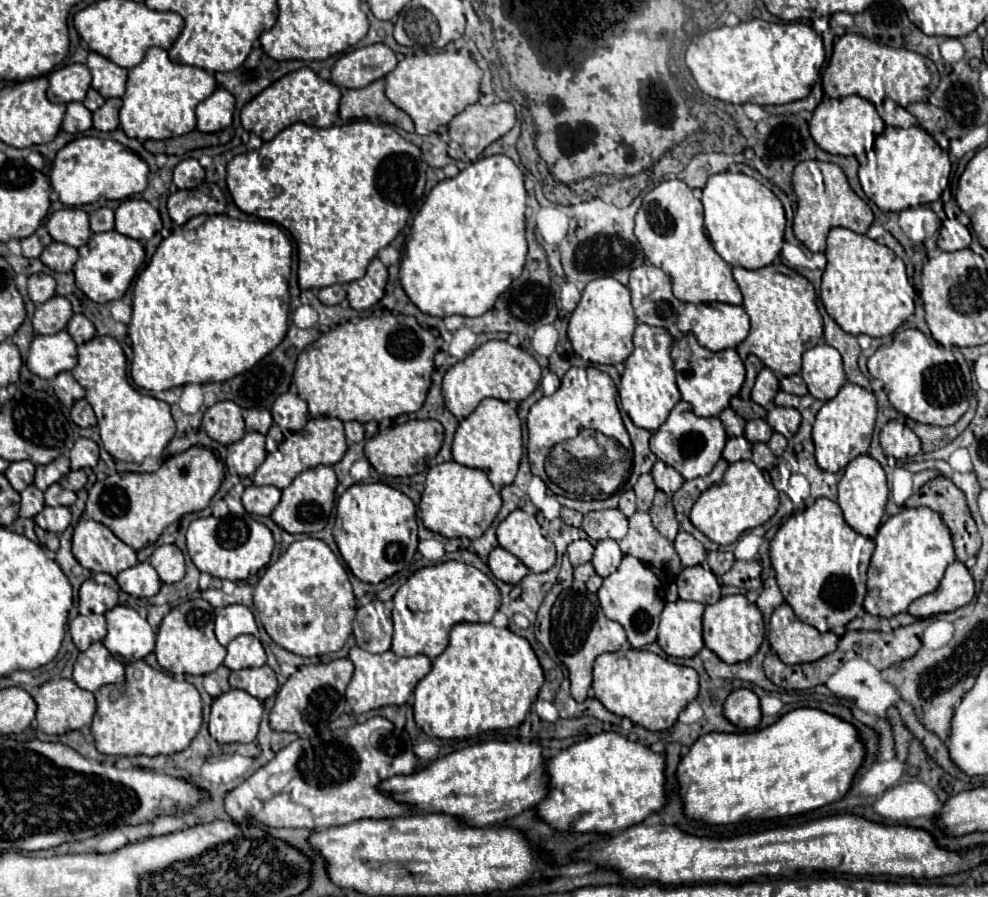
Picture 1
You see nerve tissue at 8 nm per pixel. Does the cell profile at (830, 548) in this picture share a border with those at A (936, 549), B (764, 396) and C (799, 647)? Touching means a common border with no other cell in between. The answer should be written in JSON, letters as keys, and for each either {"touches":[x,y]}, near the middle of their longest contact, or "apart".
{"A":{"touches":[866,575]},"B":"apart","C":{"touches":[804,621]}}

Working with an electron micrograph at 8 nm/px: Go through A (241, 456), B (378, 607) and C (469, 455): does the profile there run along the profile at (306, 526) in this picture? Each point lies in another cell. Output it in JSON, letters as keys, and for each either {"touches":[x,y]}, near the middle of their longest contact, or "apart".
{"A":"apart","B":"apart","C":"apart"}

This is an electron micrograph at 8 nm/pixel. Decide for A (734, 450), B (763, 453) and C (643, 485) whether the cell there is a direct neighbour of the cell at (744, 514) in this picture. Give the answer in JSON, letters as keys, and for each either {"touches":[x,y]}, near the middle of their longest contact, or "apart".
{"A":{"touches":[739,460]},"B":{"touches":[757,466]},"C":"apart"}

